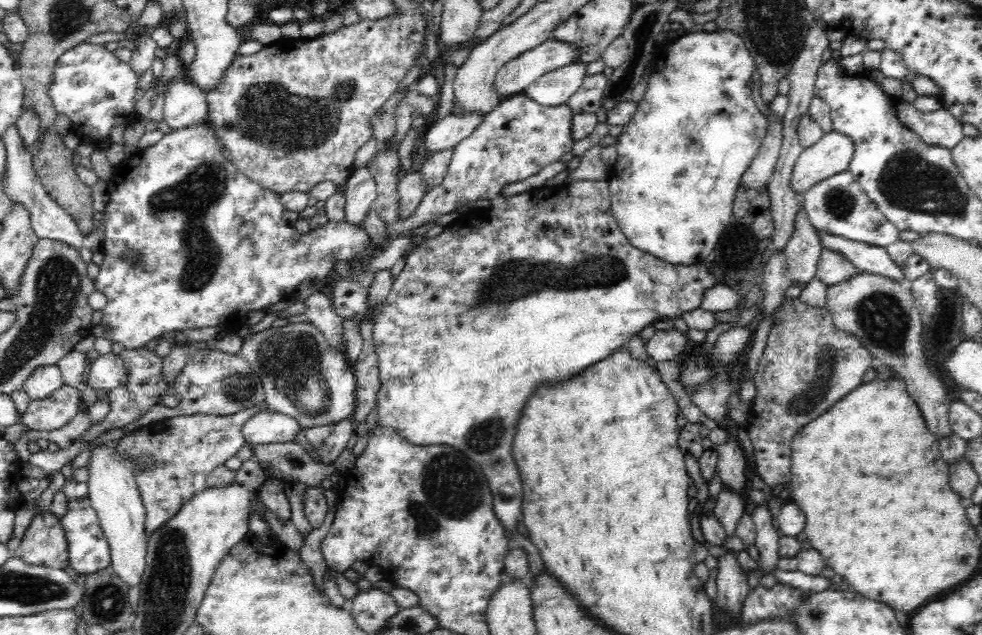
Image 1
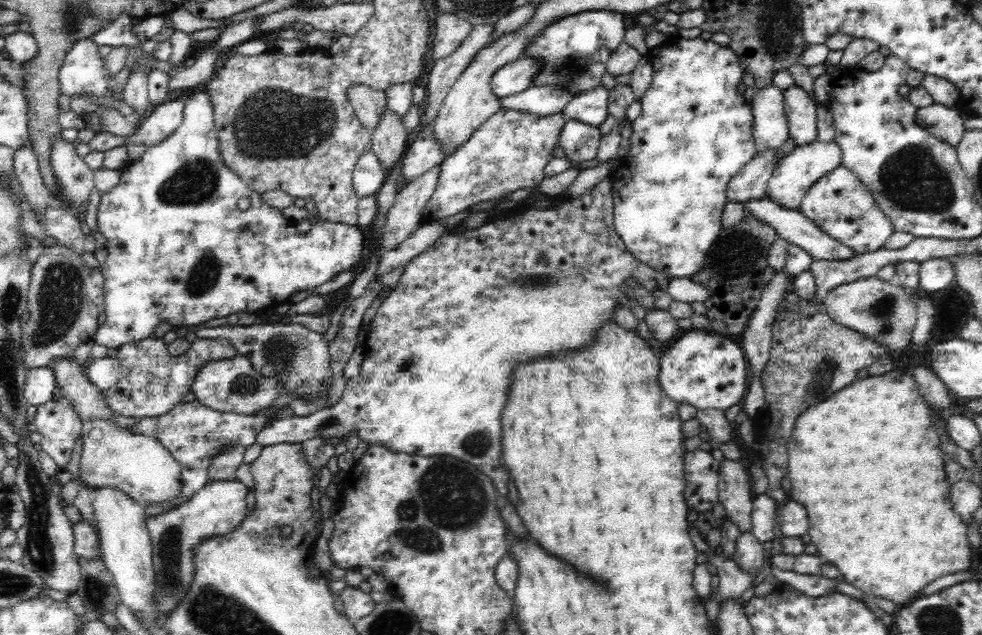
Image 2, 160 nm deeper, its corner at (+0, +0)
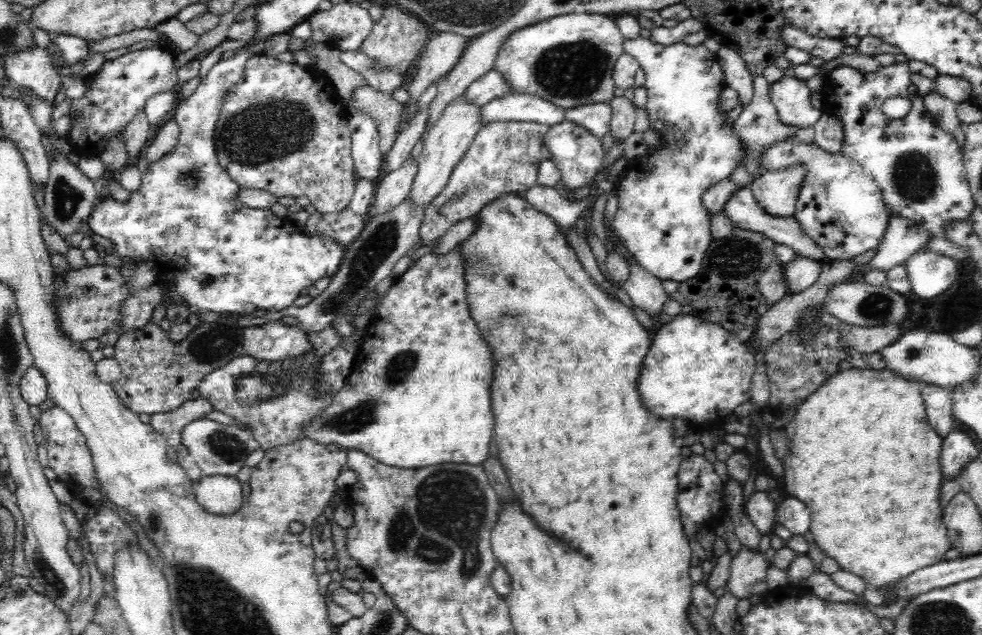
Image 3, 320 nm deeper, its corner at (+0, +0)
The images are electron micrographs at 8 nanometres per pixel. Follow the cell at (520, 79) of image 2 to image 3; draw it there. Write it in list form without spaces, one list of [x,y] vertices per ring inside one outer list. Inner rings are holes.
[[[491,69],[479,80],[469,84],[468,88],[460,94],[460,97],[462,97],[466,103],[481,107],[484,106],[484,104],[488,104],[491,100],[506,94],[508,91],[508,85],[506,85],[500,72]]]

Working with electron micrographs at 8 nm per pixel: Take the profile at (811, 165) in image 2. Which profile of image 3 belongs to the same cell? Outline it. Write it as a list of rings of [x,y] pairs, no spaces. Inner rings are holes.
[[[802,167],[763,173],[750,184],[756,204],[762,211],[776,218],[792,217],[795,212],[798,190],[802,184]]]

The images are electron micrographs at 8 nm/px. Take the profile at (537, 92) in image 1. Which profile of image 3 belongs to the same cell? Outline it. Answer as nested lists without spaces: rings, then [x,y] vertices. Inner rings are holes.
[[[508,91],[480,107],[480,123],[536,122],[551,127],[565,119],[565,111],[538,96]]]

